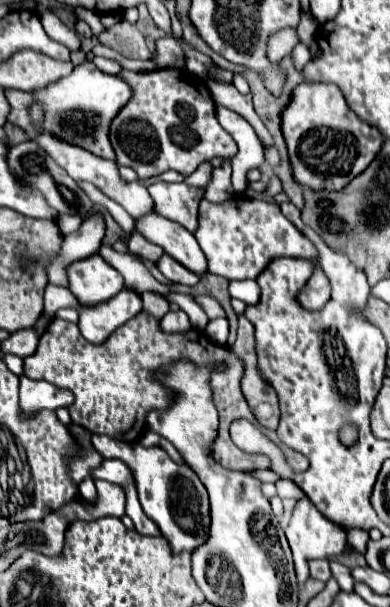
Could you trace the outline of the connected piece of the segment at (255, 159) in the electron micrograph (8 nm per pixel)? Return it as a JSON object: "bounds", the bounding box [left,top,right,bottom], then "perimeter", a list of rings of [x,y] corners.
{"bounds":[216,106,264,192],"perimeter":[[[216,106],[216,118],[220,126],[236,140],[238,154],[232,158],[231,182],[235,192],[243,189],[240,179],[245,179],[245,189],[248,186],[247,172],[252,168],[260,168],[264,164],[264,152],[254,128],[236,112]]]}

